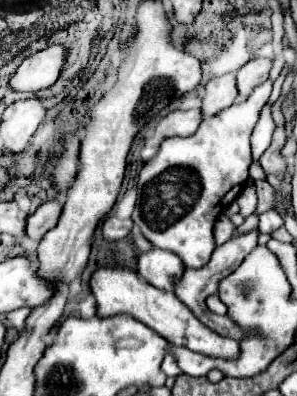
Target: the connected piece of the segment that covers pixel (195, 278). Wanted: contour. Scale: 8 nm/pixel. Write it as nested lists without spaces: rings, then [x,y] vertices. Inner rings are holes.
[[[252,230],[252,232],[244,234],[244,236],[234,236],[234,238],[230,238],[226,244],[222,244],[222,246],[218,246],[218,248],[214,250],[212,260],[210,260],[204,268],[200,268],[200,270],[186,268],[184,274],[182,274],[182,278],[174,284],[174,294],[178,296],[178,300],[184,302],[202,324],[206,324],[210,330],[214,330],[214,332],[220,334],[220,336],[228,336],[228,338],[240,340],[240,338],[244,336],[244,332],[242,332],[234,322],[230,322],[228,316],[210,314],[210,310],[206,308],[206,302],[204,302],[204,300],[206,300],[210,294],[216,294],[216,292],[218,292],[220,280],[226,278],[230,272],[234,272],[234,270],[242,264],[242,260],[244,260],[256,246],[258,246],[258,230]]]

